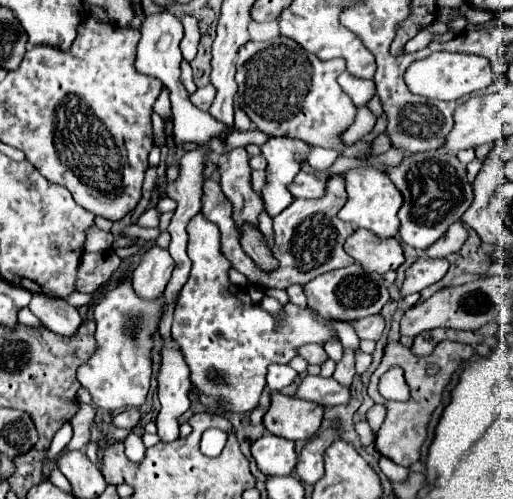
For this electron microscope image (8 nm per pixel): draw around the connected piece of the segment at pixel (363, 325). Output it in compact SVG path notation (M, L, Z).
M374 314L374 316L362 318L362 320L354 320L352 328L356 330L360 340L366 340L366 338L378 340L384 332L384 318L382 318L382 314Z

